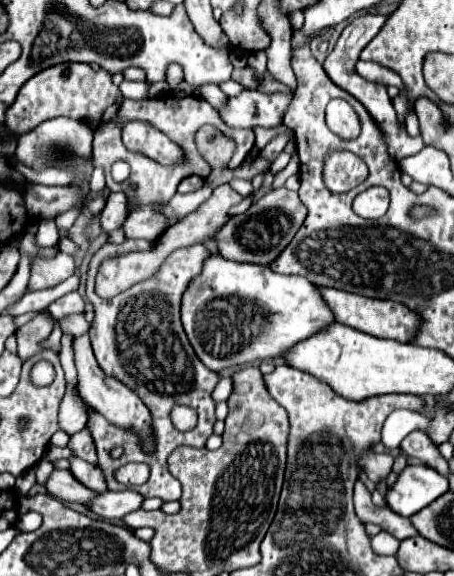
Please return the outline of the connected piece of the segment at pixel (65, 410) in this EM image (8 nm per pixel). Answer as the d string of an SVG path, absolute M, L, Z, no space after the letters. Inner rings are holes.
M62 336L60 352L64 352L64 354L60 354L60 362L66 372L66 394L62 398L60 412L58 412L58 426L72 436L86 426L88 412L86 412L86 404L78 398L76 388L74 388L76 386L76 370L74 370L72 346L68 346L68 344L72 344L72 336Z

